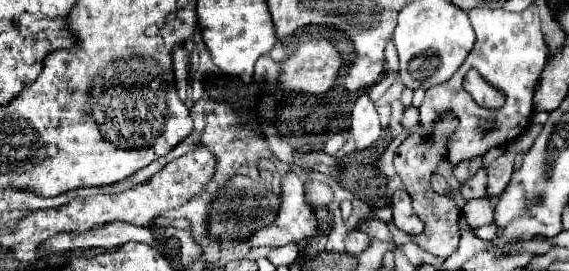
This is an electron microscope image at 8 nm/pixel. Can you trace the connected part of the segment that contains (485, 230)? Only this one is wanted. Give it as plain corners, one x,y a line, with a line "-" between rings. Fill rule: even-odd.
490,224
490,226
474,228
474,234
476,234
478,238
482,238
482,240
490,240
490,242
494,242
494,240
498,240
498,238
500,238
496,230
498,230
498,228
496,228
496,224

